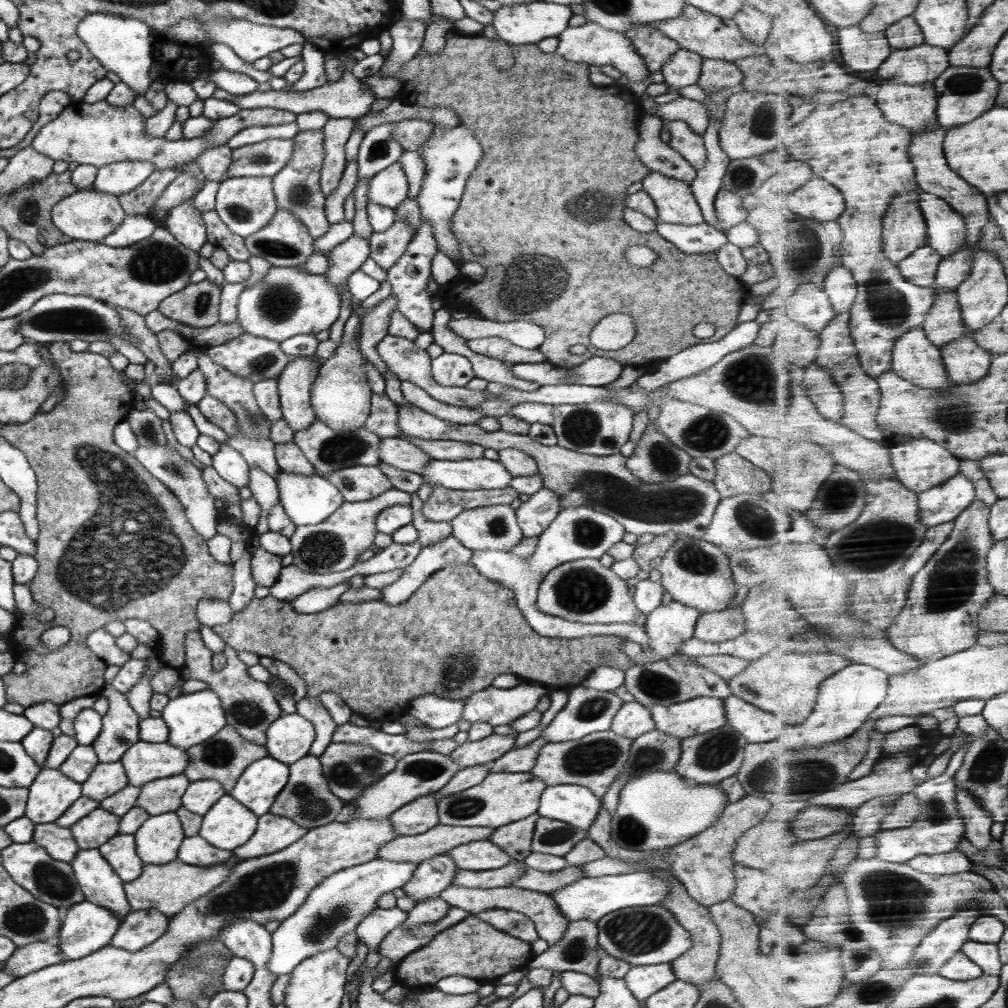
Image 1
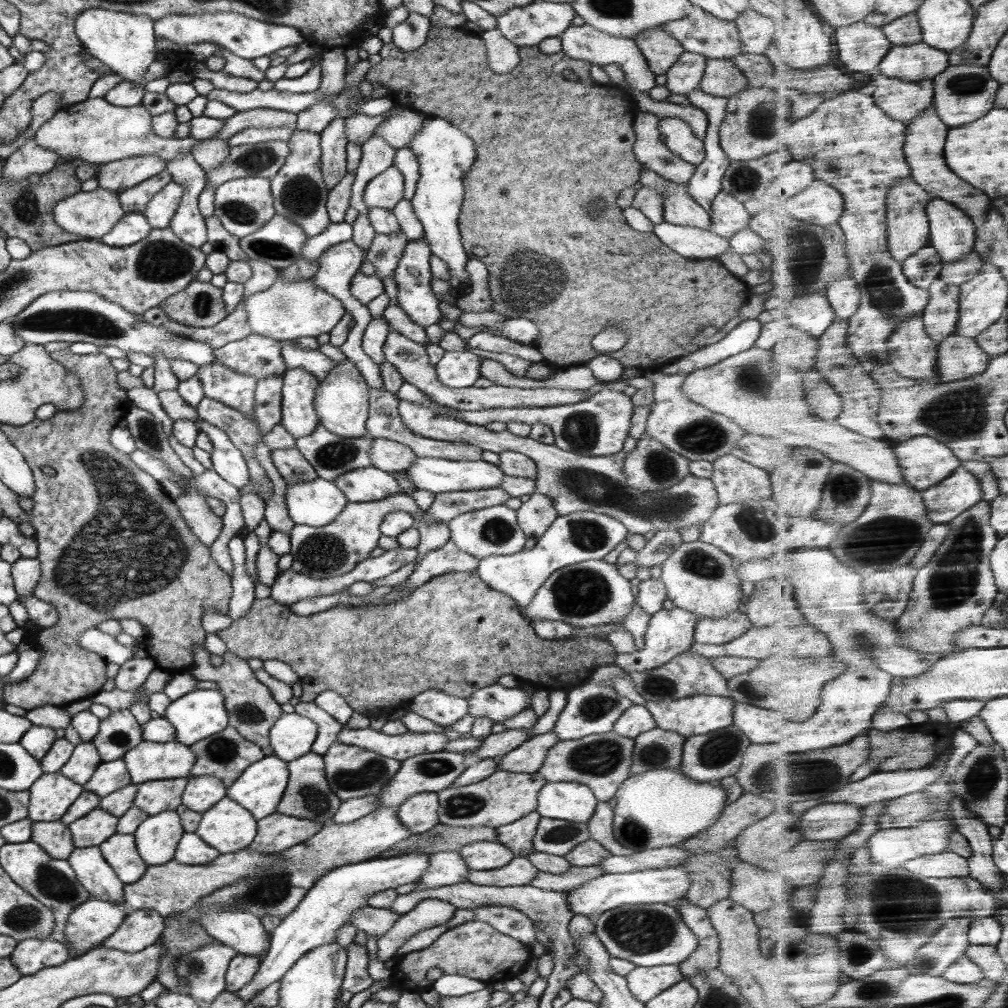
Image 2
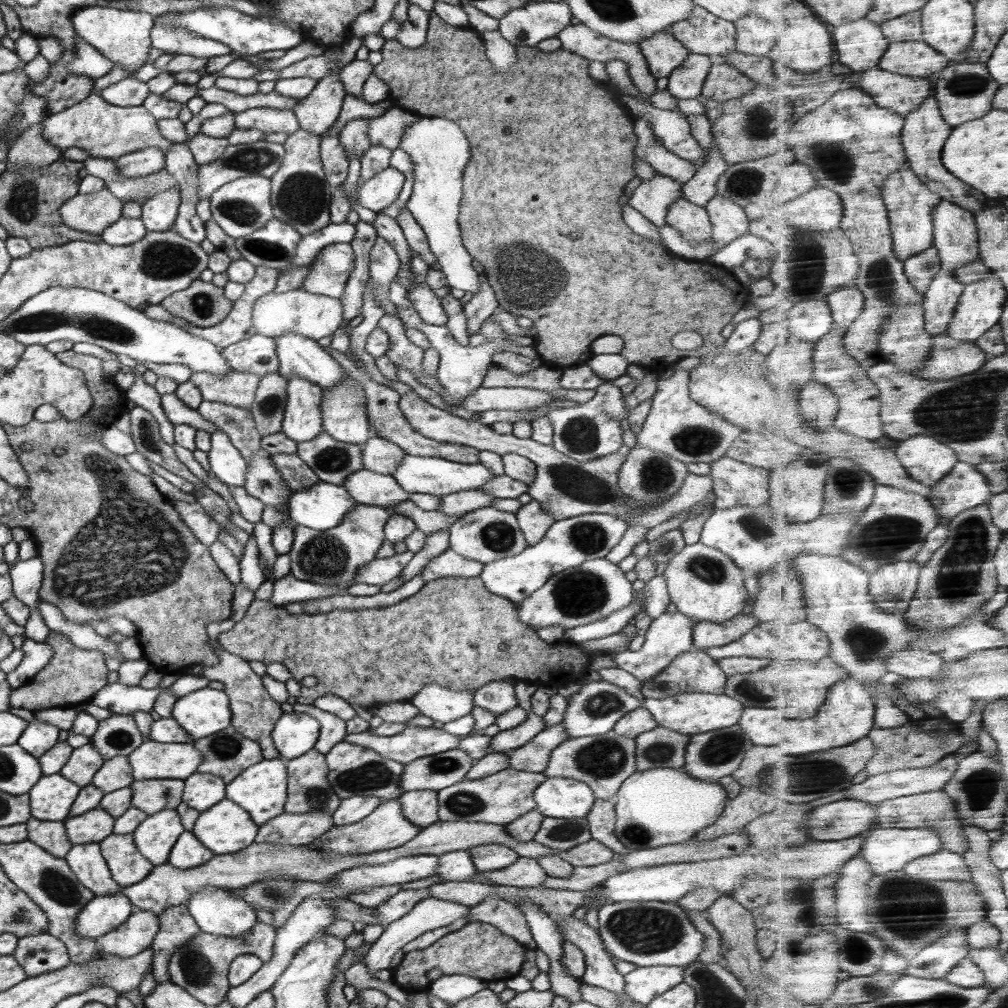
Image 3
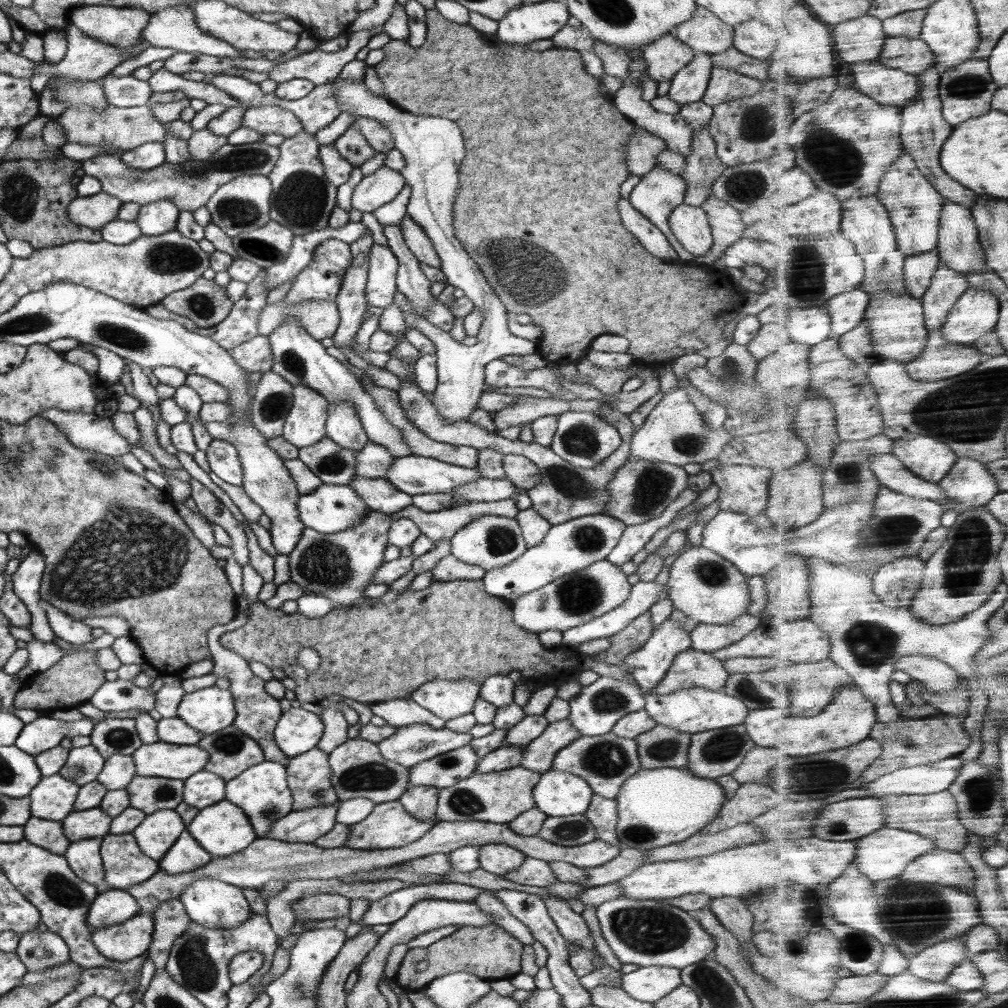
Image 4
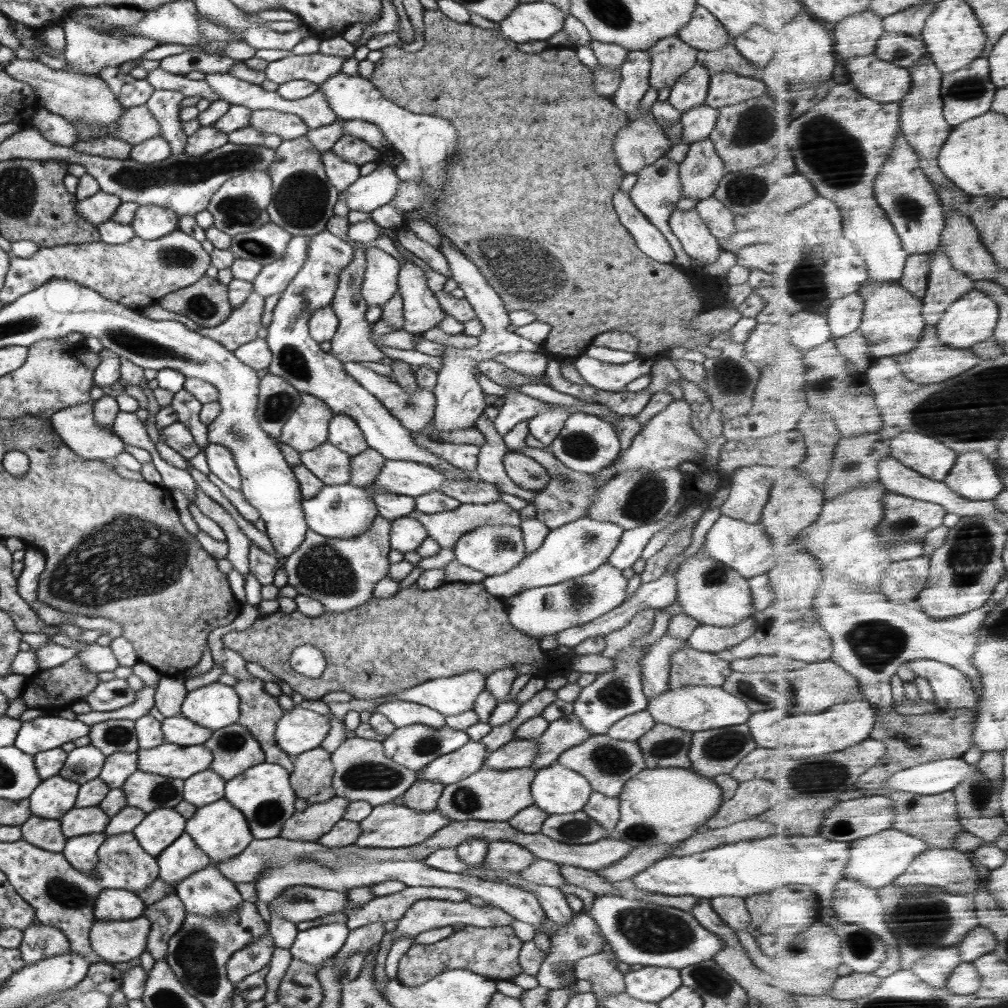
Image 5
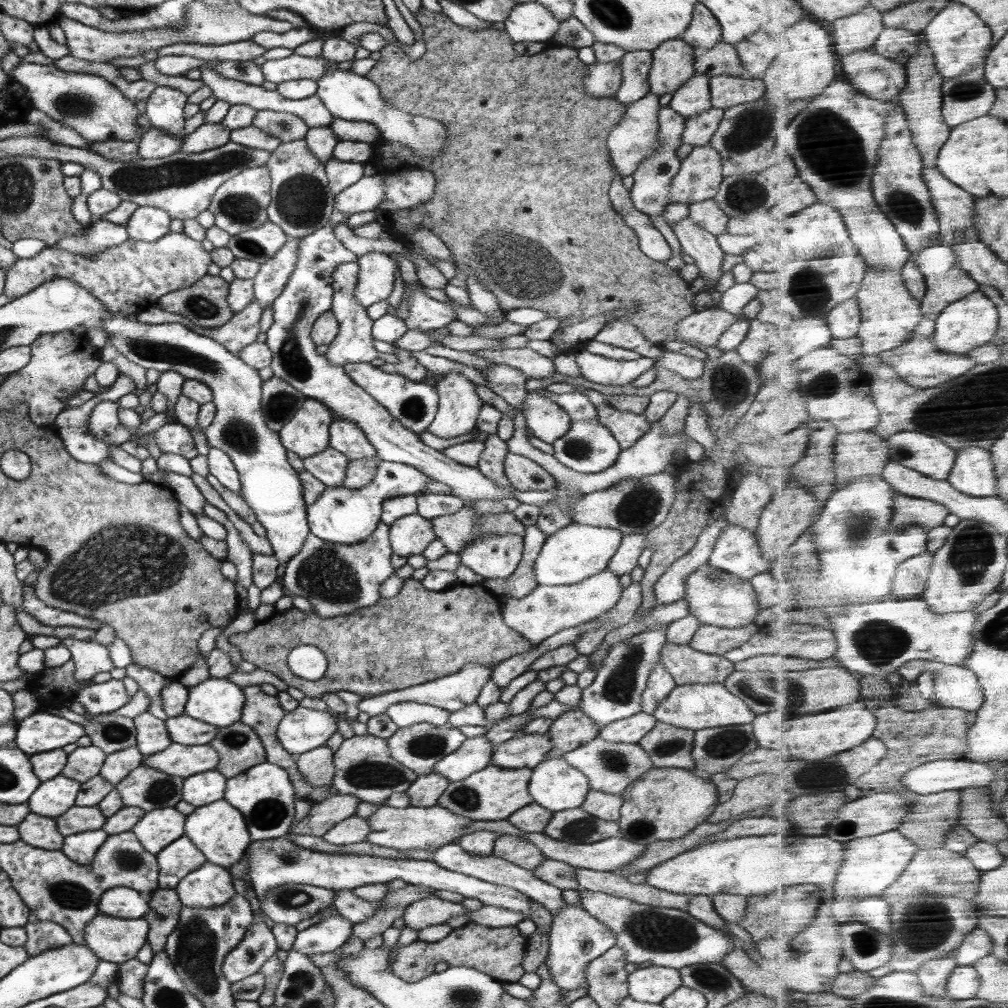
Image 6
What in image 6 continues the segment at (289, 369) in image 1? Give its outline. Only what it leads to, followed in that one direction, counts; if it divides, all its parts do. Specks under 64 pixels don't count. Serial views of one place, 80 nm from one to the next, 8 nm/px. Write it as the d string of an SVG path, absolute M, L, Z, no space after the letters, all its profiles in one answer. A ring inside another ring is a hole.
M306 397L302 408L277 432L282 446L295 452L301 459L322 452L329 445L329 426L333 421L331 410L313 397Z

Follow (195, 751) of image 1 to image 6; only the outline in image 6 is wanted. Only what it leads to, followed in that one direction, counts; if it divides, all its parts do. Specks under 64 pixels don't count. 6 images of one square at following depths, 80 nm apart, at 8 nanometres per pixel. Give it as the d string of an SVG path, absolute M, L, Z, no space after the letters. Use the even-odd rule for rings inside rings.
M241 720L219 727L209 745L220 757L215 769L227 779L267 761L260 737Z

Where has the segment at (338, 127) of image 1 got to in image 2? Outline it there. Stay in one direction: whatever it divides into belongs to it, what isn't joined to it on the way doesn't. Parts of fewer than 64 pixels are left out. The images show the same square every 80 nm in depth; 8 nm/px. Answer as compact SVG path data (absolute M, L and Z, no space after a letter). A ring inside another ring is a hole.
M337 117L328 124L321 138L321 171L324 182L329 189L333 189L348 172L347 144L345 119Z

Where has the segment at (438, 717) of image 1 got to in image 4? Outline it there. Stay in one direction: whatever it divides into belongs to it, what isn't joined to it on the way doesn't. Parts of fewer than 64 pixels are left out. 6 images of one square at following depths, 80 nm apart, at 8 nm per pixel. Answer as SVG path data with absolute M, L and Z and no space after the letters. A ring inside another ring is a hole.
M467 678L446 681L432 680L422 684L408 699L445 721L471 713L480 694L480 683Z

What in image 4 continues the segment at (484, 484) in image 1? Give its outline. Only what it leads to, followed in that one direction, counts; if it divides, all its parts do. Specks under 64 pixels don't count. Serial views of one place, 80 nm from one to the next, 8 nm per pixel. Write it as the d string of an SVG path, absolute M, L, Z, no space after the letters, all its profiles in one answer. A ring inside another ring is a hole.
M414 455L395 458L386 474L391 485L411 497L417 494L451 494L457 486L480 477L477 468L464 468L437 458Z

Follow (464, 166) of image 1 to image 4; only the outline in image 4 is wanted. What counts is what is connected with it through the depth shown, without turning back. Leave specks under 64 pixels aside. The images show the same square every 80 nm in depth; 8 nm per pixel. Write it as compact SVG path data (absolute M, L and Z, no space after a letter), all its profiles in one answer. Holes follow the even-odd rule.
M336 79L332 84L334 93L340 94L338 106L340 112L346 112L350 116L374 118L389 128L388 132L392 134L394 140L394 149L404 156L405 165L400 172L405 182L411 186L407 215L425 230L426 236L440 257L441 270L444 272L446 282L463 290L482 313L483 321L476 336L477 343L468 346L458 344L454 339L447 337L441 328L418 316L410 301L407 301L400 291L397 290L393 298L393 302L402 310L407 326L413 326L414 329L424 333L436 345L437 387L430 398L433 405L448 422L469 421L469 414L478 409L478 399L486 388L487 364L508 355L522 357L535 354L538 346L535 342L514 336L509 331L510 313L488 284L479 266L456 238L455 228L452 226L452 207L459 187L459 168L464 159L464 138L460 127L449 119L411 114L386 98L370 93L363 81L352 84Z

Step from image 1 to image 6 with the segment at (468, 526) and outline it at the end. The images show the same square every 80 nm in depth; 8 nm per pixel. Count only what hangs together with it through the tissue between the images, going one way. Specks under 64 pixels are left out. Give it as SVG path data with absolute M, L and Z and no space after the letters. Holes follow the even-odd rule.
M515 534L484 535L468 543L460 552L460 563L484 580L508 579L520 564L523 538Z

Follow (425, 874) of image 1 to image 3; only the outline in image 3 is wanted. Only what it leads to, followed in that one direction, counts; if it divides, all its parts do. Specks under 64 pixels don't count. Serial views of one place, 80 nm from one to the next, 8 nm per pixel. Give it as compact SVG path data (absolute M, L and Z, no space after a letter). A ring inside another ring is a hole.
M469 849L439 855L439 863L435 868L435 874L441 876L442 883L470 881L477 872Z

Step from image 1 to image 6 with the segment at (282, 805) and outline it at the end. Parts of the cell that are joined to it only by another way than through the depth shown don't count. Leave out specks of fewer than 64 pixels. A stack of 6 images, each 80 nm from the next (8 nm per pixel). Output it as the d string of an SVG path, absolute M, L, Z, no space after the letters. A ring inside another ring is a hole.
M324 745L299 754L296 761L302 778L312 786L331 786L335 773L334 753Z

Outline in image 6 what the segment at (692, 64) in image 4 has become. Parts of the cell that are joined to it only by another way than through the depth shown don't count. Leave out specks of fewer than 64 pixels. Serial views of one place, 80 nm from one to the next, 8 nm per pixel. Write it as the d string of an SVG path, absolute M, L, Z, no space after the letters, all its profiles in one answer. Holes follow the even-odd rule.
M695 72L690 80L686 80L678 91L672 93L669 108L678 112L684 118L696 116L704 110L710 110L711 94L709 92L709 77Z

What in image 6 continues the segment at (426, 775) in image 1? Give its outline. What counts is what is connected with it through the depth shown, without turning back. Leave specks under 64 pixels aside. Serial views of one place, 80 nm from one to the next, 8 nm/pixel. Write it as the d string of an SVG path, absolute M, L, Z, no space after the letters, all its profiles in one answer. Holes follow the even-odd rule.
M484 734L476 738L467 738L458 750L441 758L431 772L445 776L449 782L461 781L486 768L493 752L494 744Z

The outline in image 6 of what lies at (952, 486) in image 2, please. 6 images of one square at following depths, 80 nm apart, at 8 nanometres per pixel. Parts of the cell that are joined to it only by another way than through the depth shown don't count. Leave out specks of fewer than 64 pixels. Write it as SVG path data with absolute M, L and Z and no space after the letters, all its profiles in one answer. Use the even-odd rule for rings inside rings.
M973 446L960 450L957 465L947 478L958 490L972 496L999 494L999 478L992 451Z

